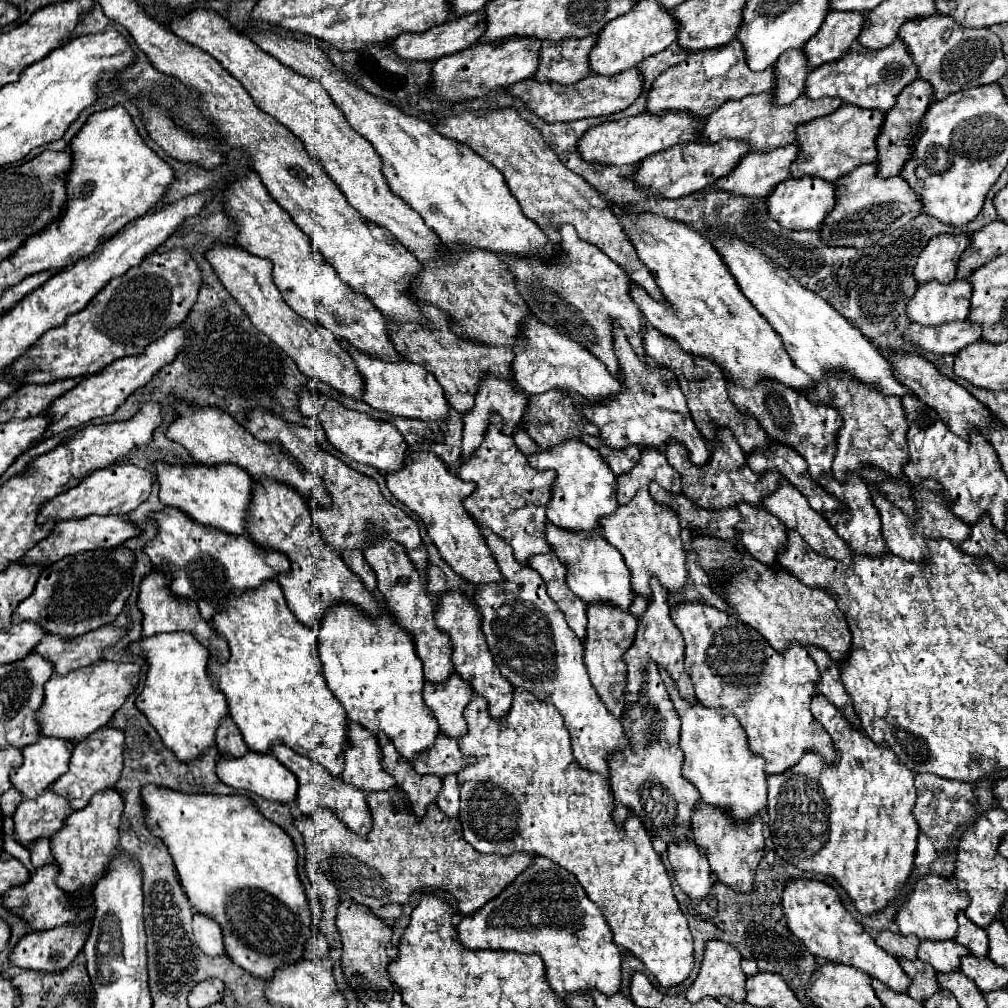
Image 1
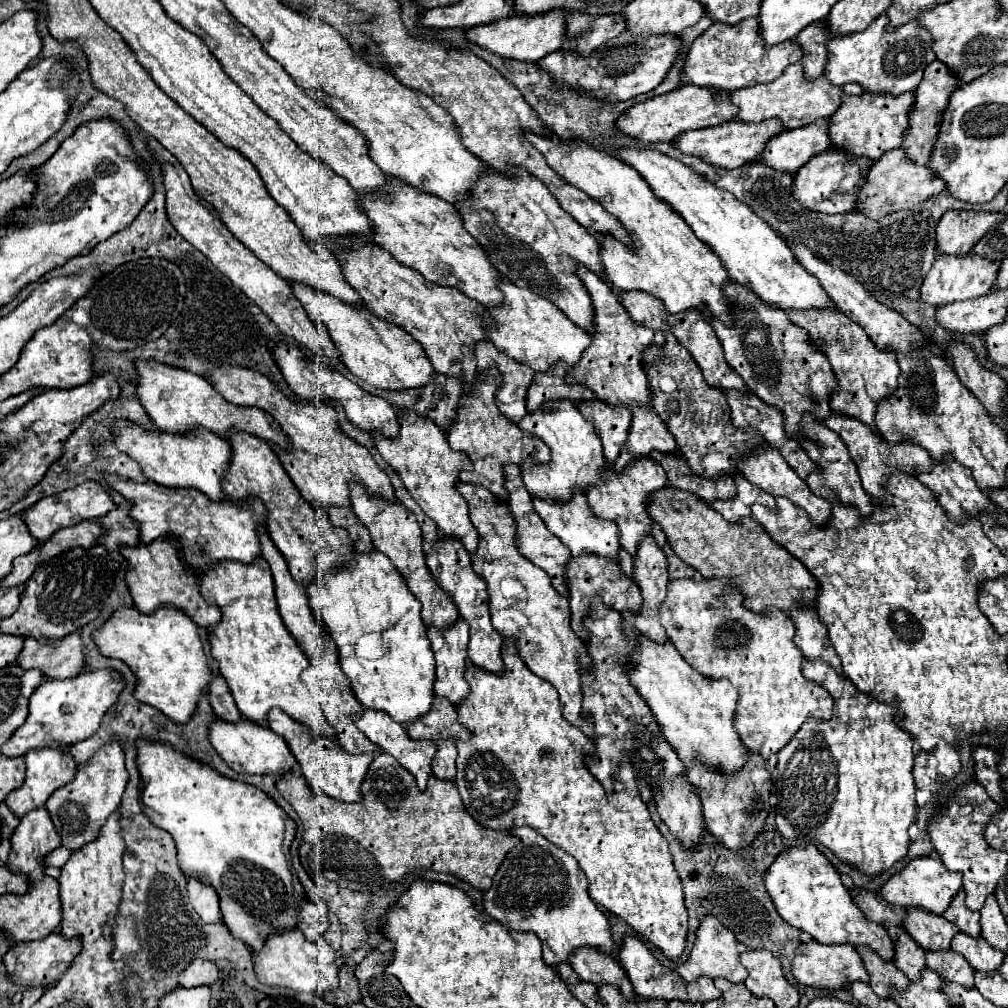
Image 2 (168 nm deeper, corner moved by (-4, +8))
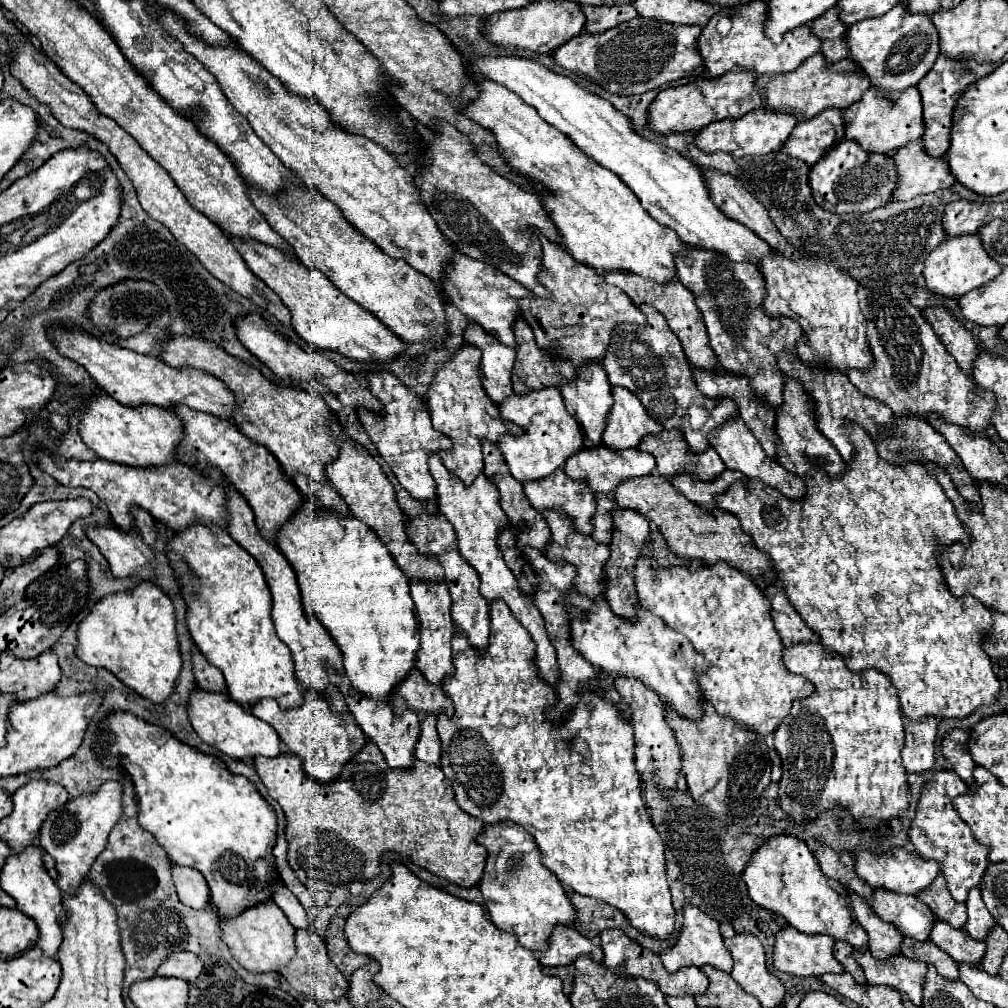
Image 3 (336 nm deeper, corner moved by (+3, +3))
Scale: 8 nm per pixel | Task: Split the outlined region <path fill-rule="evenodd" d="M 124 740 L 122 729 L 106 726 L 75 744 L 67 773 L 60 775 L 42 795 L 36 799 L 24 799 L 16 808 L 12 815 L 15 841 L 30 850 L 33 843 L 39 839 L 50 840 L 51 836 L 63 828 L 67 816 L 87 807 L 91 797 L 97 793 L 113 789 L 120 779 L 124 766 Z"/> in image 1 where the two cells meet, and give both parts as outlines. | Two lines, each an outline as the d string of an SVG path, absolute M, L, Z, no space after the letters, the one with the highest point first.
M111 726L97 729L88 735L84 741L75 744L67 773L59 776L50 789L57 795L66 797L70 803L71 812L81 810L91 801L97 793L113 789L120 779L124 766L123 748L125 736L122 729Z
M50 788L36 799L24 799L14 815L14 839L19 845L30 850L39 839L50 837L63 828L71 814L66 797L57 795Z

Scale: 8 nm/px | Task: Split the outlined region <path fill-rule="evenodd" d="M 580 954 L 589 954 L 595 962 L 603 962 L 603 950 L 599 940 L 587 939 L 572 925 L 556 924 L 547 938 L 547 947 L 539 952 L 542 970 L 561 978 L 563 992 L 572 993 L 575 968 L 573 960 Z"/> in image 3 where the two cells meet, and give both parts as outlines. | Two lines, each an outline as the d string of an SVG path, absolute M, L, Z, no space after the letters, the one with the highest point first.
M556 924L547 938L547 947L539 952L541 967L566 966L580 954L589 954L595 962L603 962L603 950L599 940L587 939L572 925Z
M573 964L566 966L546 966L542 967L542 970L548 975L561 978L563 981L563 992L565 992L567 995L572 993L575 971Z

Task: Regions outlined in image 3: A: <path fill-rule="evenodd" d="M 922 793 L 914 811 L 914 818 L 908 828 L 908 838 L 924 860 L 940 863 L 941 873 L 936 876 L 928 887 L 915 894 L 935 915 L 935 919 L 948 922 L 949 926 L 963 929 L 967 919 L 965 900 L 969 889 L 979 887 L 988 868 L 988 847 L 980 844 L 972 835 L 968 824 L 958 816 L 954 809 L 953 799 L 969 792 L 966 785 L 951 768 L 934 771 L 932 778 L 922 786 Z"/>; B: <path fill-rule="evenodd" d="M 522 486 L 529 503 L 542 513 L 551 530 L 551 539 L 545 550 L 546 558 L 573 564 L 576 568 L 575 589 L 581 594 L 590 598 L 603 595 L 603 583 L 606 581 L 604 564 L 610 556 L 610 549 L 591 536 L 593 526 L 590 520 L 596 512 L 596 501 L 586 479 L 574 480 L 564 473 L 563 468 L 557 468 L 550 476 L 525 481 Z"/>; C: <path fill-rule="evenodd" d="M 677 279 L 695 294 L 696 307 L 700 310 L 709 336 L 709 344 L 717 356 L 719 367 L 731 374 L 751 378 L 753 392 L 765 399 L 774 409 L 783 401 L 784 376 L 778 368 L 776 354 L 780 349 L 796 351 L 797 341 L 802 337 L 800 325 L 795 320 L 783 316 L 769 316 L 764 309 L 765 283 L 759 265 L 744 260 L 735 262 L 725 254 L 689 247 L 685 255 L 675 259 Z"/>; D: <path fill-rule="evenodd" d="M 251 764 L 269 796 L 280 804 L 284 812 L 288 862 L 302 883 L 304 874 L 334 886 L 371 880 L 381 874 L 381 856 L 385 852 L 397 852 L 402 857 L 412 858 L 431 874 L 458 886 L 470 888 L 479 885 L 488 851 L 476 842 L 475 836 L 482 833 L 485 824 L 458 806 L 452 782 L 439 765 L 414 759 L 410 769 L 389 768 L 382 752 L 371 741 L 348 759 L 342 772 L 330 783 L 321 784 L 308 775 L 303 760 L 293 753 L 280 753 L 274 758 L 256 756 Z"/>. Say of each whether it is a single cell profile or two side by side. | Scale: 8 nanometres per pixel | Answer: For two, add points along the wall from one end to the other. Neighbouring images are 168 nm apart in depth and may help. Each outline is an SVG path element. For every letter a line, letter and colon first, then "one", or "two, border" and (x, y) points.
A: two, border (941, 872), (949, 894), (954, 899), (964, 903)
B: two, border (541, 512), (544, 509), (562, 511), (573, 520), (578, 530), (590, 535)
C: one
D: one

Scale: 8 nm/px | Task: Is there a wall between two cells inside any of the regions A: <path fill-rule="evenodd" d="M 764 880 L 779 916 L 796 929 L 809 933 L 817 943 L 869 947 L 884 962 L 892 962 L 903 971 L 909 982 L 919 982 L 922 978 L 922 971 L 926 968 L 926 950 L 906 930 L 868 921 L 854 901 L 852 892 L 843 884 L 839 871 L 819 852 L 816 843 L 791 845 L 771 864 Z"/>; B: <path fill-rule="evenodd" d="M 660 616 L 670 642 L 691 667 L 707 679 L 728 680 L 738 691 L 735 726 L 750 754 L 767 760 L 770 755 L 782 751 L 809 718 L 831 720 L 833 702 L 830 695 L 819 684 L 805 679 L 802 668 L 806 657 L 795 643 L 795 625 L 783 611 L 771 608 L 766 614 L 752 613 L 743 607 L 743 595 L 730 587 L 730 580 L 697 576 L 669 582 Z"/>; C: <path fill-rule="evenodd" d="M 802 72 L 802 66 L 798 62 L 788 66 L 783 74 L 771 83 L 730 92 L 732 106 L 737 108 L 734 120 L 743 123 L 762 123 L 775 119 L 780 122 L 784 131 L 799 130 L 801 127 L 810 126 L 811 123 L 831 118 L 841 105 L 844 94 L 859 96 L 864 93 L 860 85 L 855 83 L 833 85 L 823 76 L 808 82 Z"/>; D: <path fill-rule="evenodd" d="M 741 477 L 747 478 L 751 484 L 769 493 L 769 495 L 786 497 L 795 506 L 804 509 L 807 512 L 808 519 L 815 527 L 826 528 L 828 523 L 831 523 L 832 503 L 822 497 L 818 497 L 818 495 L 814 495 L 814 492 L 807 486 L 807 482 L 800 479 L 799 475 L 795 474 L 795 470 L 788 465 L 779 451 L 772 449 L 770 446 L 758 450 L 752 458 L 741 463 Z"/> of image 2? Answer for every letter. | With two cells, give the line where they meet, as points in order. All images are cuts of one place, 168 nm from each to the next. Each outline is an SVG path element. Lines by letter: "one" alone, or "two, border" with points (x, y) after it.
A: two, border (886, 926), (888, 936), (894, 944), (892, 962)
B: one
C: one
D: one

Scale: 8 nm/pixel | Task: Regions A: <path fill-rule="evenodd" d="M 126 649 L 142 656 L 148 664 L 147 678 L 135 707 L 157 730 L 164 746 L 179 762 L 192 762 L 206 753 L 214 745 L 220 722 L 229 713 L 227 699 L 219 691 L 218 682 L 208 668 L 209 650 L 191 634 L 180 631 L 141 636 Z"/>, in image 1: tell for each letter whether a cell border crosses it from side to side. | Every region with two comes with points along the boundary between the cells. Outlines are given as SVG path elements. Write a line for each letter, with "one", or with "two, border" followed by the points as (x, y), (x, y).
A: one

